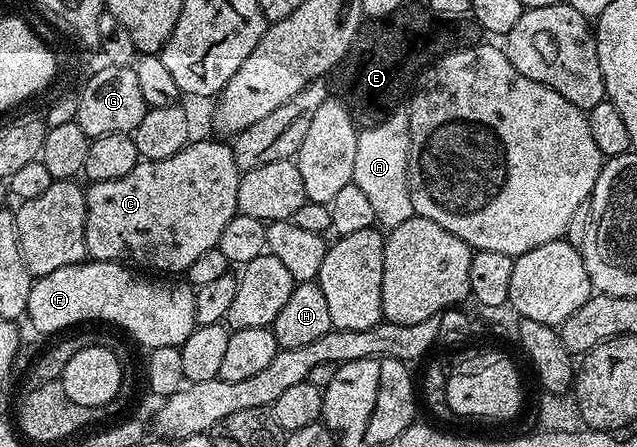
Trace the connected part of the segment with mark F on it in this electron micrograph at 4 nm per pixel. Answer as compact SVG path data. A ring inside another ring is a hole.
M84 260L57 268L57 272L49 272L32 281L25 318L31 321L33 329L55 335L63 332L58 330L66 326L100 318L120 326L124 335L131 334L132 343L140 342L148 351L181 347L196 328L195 291L183 280L154 282L151 278L154 277L144 276L121 262Z

